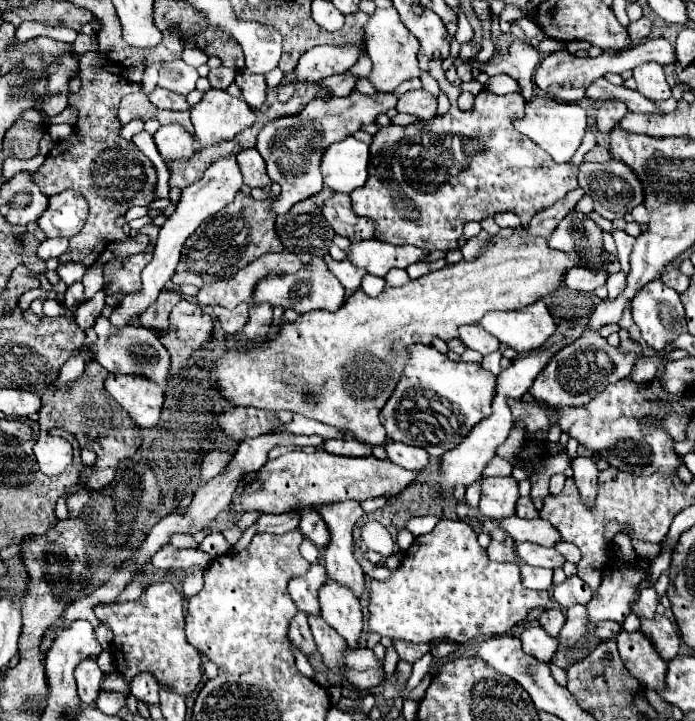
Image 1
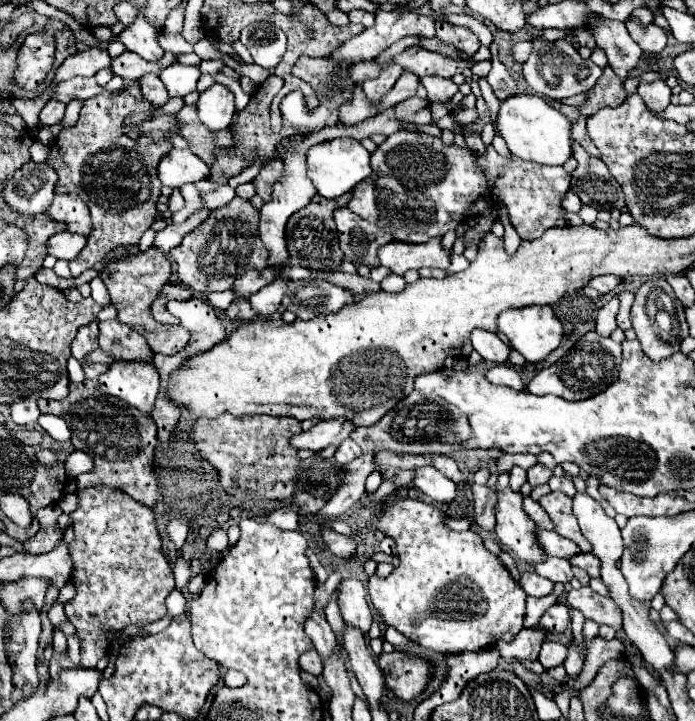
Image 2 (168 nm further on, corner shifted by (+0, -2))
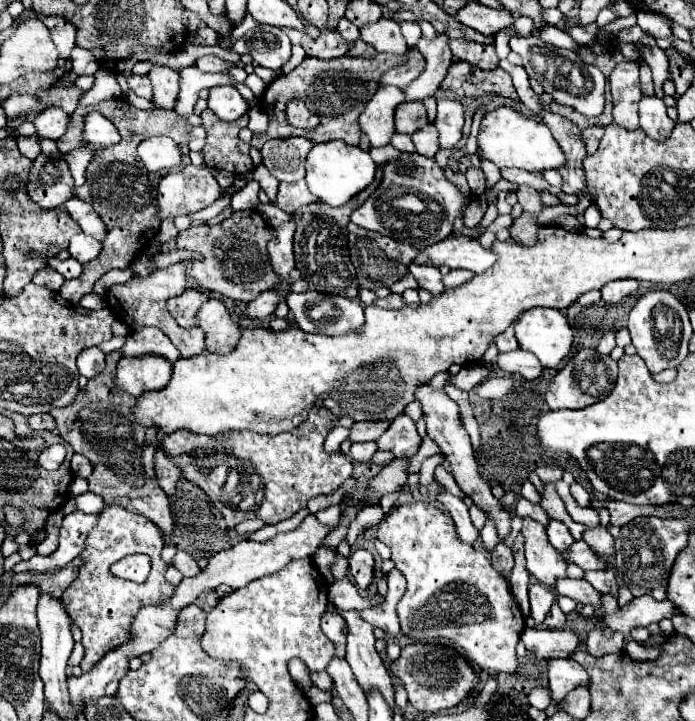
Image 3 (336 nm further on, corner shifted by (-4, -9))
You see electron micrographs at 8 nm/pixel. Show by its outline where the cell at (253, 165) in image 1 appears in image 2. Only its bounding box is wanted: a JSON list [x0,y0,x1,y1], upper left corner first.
[253,160,283,202]

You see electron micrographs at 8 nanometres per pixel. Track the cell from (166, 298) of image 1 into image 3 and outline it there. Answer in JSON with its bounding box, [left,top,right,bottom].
[169,289,207,327]

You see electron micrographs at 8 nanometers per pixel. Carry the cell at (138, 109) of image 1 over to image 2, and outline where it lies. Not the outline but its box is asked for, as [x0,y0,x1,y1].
[177,106,233,166]

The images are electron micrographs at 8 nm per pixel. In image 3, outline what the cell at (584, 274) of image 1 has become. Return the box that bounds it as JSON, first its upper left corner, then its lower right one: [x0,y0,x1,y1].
[601,279,637,303]

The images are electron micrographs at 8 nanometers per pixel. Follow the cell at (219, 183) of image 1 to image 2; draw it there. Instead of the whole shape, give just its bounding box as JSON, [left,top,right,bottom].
[203,186,235,210]

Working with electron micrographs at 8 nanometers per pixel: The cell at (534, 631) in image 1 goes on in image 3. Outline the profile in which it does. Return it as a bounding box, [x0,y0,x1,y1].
[547,659,589,701]

